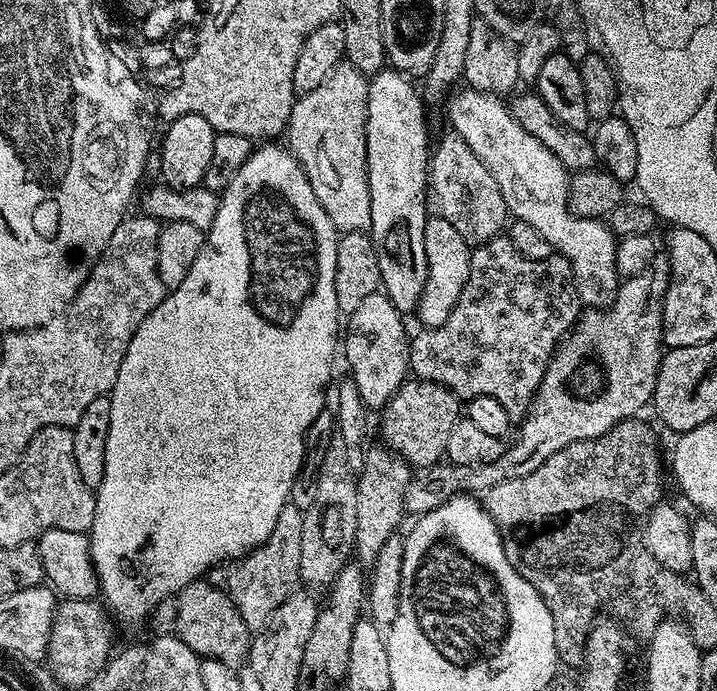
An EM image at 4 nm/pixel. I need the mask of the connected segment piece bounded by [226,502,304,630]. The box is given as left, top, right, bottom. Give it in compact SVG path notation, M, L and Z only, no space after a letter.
M292 502L285 504L282 514L278 514L278 522L274 522L274 530L270 530L270 538L266 538L266 542L264 544L259 544L252 552L247 552L245 556L239 557L239 559L237 559L235 563L227 569L228 579L226 591L228 597L230 597L234 602L234 606L238 610L238 614L242 614L242 622L246 622L246 626L249 630L259 630L263 628L264 623L270 618L270 614L274 614L274 610L278 610L278 606L282 606L282 602L286 602L286 598L291 596L294 589L300 584L300 563L302 562L302 522L304 521L304 513L299 507L296 509L294 504L295 503Z

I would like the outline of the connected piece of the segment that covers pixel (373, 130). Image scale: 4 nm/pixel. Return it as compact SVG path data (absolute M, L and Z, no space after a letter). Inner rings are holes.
M385 66L384 69L375 76L371 77L368 82L368 105L366 106L366 166L368 167L368 185L370 186L370 222L372 223L370 229L370 237L373 245L376 248L378 266L381 267L380 282L383 291L394 302L394 306L402 314L415 313L416 304L420 301L422 290L428 281L428 263L426 262L426 242L424 241L424 231L426 230L426 222L430 215L430 209L424 205L424 192L429 191L430 188L430 144L428 148L428 116L424 113L424 100L421 89L416 88L412 84L413 81L409 79L403 72L396 71L391 66Z

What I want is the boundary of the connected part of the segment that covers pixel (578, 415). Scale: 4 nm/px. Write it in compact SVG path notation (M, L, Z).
M658 254L646 266L646 270L637 276L629 276L616 290L612 303L602 308L585 307L576 317L576 323L567 336L556 345L556 353L552 361L546 366L546 374L532 400L532 407L528 409L525 419L519 421L518 431L515 433L516 441L505 447L504 453L489 464L475 464L474 466L453 466L448 462L441 462L417 471L412 481L406 486L404 511L409 517L419 518L434 510L451 496L460 493L483 494L489 492L498 482L506 482L514 478L526 478L550 454L570 446L574 442L583 440L596 440L606 434L616 424L623 420L633 419L645 407L651 405L656 375L660 369L660 359L664 356L666 345L664 343L664 323L662 310L664 309L664 295L670 282L670 266L667 255Z

